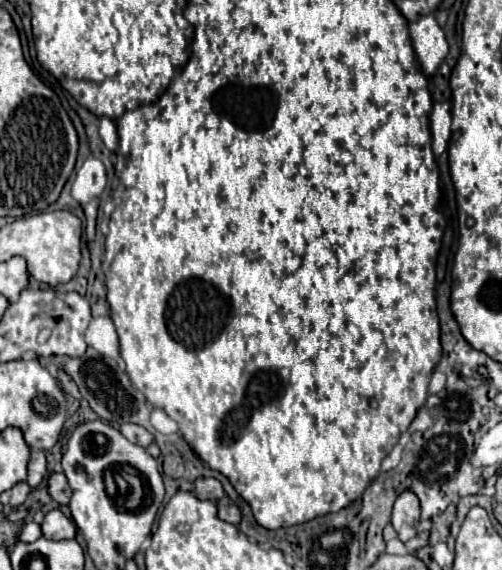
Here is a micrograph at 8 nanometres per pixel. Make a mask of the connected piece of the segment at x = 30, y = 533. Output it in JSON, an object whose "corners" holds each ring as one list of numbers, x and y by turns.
{"corners":[[33,521,23,523,23,525,21,525,21,531,19,531,17,537,19,537,21,541,35,541,35,539,41,537,41,527,39,527,37,523,33,523]]}

